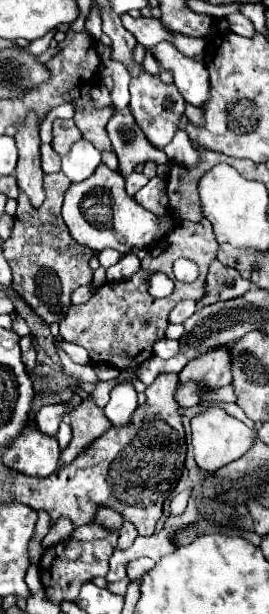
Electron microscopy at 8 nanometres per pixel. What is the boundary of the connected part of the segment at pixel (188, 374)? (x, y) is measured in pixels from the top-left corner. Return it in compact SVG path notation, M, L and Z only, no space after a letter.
M218 345L216 349L192 359L182 371L180 379L194 379L198 383L214 383L214 389L232 383L232 347Z

